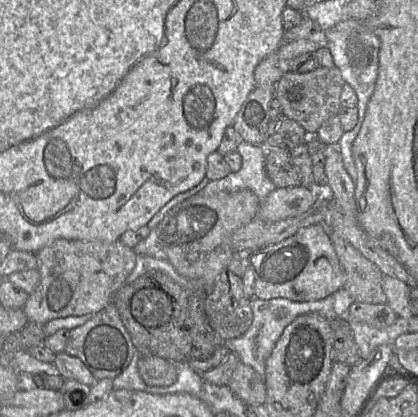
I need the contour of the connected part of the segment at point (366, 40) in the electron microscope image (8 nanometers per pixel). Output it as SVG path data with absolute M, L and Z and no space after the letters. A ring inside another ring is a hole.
M342 20L334 27L325 30L324 36L327 47L332 54L335 66L340 70L344 81L354 89L358 98L357 124L350 131L345 131L338 142L344 167L352 180L356 183L357 169L352 154L352 144L360 131L365 117L367 104L375 89L379 68L380 40L366 26L365 22L360 20Z

